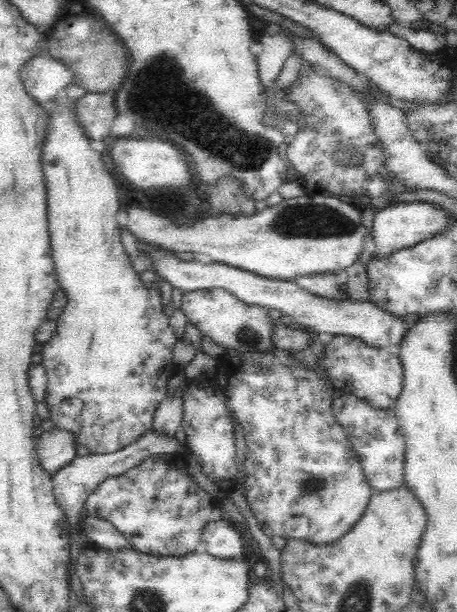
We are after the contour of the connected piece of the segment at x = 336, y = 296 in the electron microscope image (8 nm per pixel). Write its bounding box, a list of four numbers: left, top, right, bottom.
[296,272,351,300]

